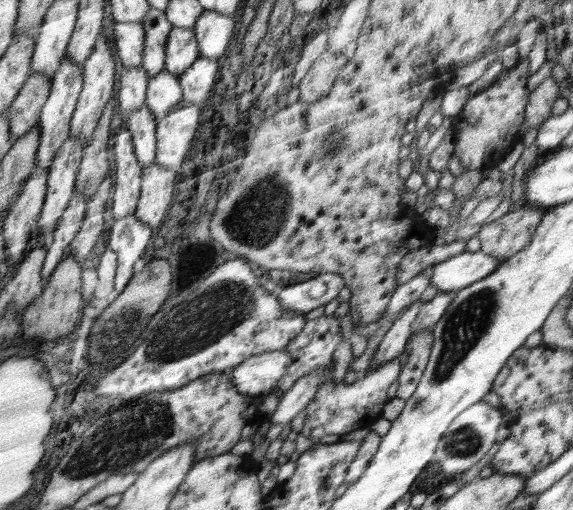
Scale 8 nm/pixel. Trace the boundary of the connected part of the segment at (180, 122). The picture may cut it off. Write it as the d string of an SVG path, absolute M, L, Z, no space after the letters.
M182 103L156 121L155 163L167 168L183 164L199 126L199 114L199 105Z

